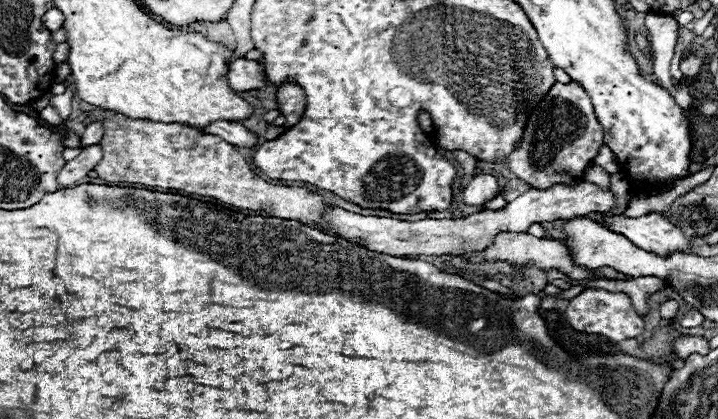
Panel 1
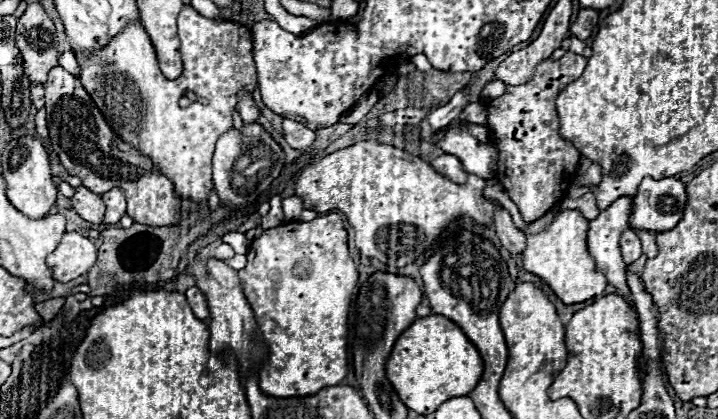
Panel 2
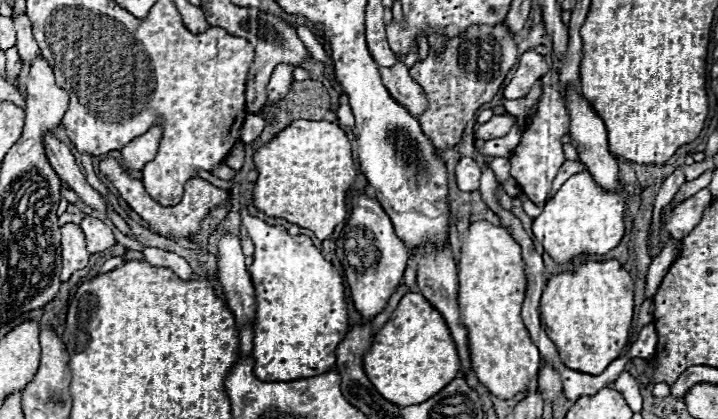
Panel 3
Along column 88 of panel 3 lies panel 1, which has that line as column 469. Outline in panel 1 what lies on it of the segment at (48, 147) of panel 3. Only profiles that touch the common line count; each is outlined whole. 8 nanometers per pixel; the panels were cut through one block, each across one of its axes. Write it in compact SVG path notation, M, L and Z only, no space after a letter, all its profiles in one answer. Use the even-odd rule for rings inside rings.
M482 174L482 176L476 176L468 188L464 190L462 198L464 198L464 204L468 206L474 206L478 210L484 210L484 204L492 198L496 198L500 194L500 186L498 186L498 180L494 176L488 176L488 174Z

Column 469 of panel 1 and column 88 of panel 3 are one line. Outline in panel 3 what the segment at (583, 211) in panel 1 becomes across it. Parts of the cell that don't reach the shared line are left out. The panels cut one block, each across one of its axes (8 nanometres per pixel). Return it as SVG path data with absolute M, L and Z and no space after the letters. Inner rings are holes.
M86 216L80 222L80 228L86 234L86 244L88 244L88 252L90 254L104 252L104 250L108 250L108 248L112 248L116 244L112 230L102 220L98 220L98 218Z

